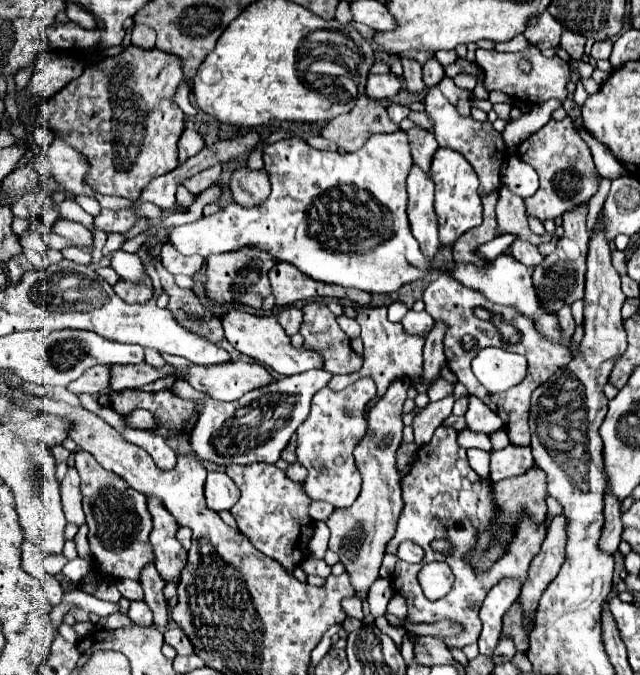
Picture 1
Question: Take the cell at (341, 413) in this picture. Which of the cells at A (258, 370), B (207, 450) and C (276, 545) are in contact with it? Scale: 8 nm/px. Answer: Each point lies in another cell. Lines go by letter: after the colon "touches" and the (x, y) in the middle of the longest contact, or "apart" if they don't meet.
A: apart
B: touches (310, 407)
C: touches (305, 491)

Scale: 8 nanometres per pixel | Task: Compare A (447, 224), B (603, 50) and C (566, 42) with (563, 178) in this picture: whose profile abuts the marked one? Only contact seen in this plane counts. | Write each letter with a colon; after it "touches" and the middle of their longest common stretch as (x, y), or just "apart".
A: apart
B: apart
C: apart

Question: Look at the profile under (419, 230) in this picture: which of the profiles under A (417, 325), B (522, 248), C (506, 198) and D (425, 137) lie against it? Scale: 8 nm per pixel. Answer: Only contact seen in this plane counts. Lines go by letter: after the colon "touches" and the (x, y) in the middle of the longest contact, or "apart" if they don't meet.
A: apart
B: apart
C: apart
D: touches (420, 168)

